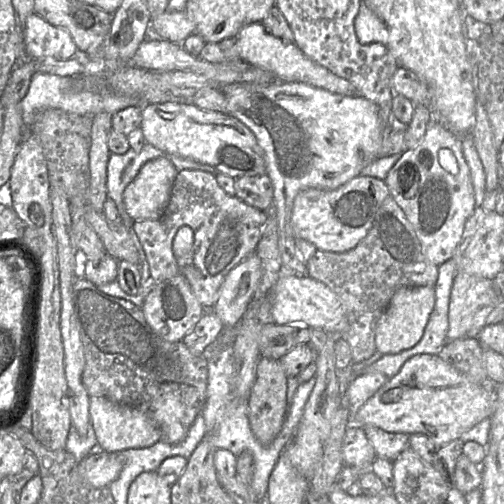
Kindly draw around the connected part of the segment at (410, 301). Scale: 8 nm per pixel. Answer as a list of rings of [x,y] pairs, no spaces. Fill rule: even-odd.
[[[434,286],[401,287],[392,296],[375,327],[376,350],[381,354],[397,354],[416,345],[435,305]]]

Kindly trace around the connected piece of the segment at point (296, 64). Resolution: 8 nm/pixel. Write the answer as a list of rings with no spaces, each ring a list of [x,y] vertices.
[[[261,22],[244,25],[236,35],[235,40],[241,60],[273,73],[279,81],[300,82],[346,96],[357,94],[356,87],[352,83],[313,62],[303,54],[295,42],[267,33]]]

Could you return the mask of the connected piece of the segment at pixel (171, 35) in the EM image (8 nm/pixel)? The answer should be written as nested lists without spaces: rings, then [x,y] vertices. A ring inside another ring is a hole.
[[[165,11],[151,18],[150,27],[160,38],[175,44],[181,44],[183,40],[195,33],[195,23],[185,11]]]

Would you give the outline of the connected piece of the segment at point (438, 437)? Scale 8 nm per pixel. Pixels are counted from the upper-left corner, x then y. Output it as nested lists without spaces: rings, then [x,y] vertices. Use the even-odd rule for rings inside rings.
[[[418,354],[408,359],[400,371],[389,378],[353,416],[353,424],[365,427],[372,425],[387,432],[408,435],[426,435],[439,448],[460,436],[474,425],[490,418],[494,411],[494,399],[481,385],[470,381],[464,374],[443,361],[437,354]]]

